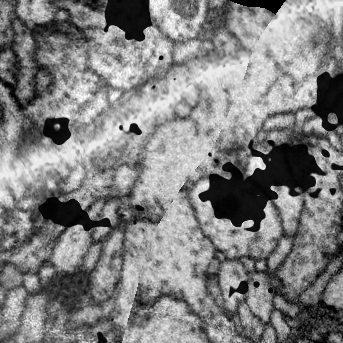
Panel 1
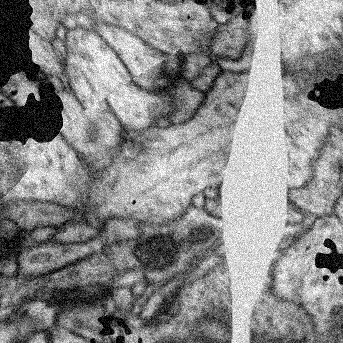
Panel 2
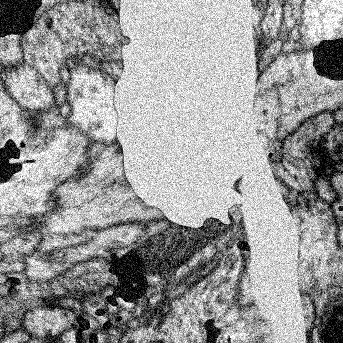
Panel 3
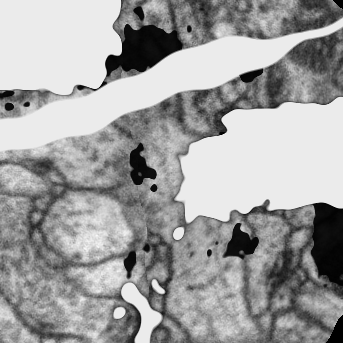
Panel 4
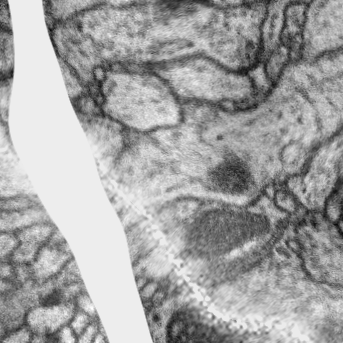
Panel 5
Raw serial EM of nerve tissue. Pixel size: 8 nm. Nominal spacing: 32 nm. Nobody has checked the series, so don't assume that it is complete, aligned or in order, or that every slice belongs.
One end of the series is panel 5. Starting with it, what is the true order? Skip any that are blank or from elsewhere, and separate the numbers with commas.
5, 3, 4, 2, 1

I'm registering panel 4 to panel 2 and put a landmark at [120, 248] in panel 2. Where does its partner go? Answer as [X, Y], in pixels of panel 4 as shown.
[204, 109]

